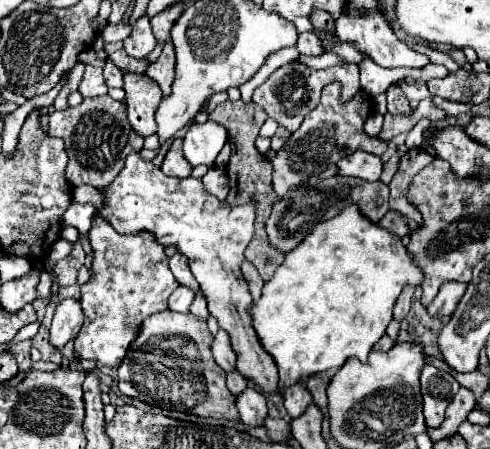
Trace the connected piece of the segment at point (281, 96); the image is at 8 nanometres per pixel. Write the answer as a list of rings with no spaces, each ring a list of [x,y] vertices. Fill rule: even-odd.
[[[290,62],[290,64],[280,66],[262,86],[258,86],[254,90],[252,102],[262,106],[266,110],[266,114],[270,118],[274,118],[280,126],[284,126],[290,132],[296,132],[300,128],[302,120],[306,118],[306,114],[310,114],[310,110],[314,110],[318,106],[320,92],[328,82],[338,80],[344,88],[346,98],[352,98],[360,90],[360,78],[358,76],[360,76],[360,68],[358,68],[358,64],[352,64],[352,62],[342,62],[338,66],[330,66],[324,70],[314,70],[314,68],[304,66],[304,64]]]

